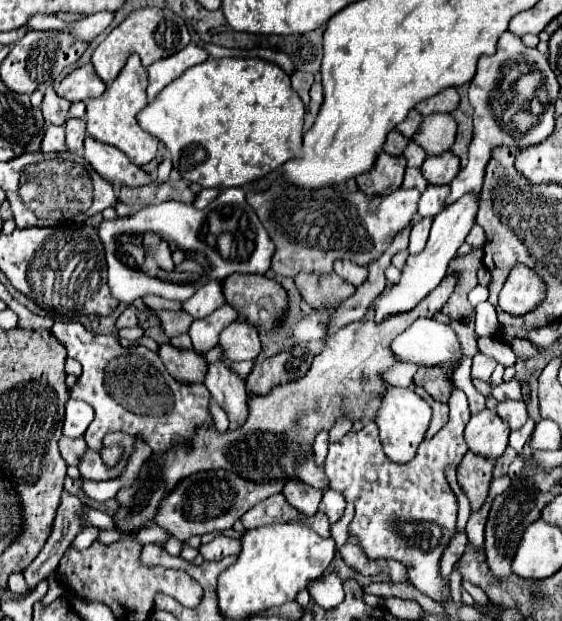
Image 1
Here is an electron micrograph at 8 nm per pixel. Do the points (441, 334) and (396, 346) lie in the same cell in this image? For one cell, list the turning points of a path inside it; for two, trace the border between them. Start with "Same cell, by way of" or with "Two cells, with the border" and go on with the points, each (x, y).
Same cell, by way of (418, 340)

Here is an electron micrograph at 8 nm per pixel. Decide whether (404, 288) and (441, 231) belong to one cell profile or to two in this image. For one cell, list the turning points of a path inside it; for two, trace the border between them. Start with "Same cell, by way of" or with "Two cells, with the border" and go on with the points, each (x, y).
Same cell, by way of (441, 255)

